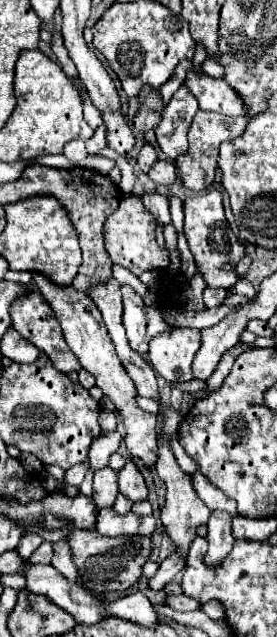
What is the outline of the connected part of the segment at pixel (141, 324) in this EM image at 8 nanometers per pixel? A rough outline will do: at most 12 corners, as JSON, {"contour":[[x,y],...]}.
{"contour":[[121,285],[123,325],[139,355],[175,327],[133,287]]}

